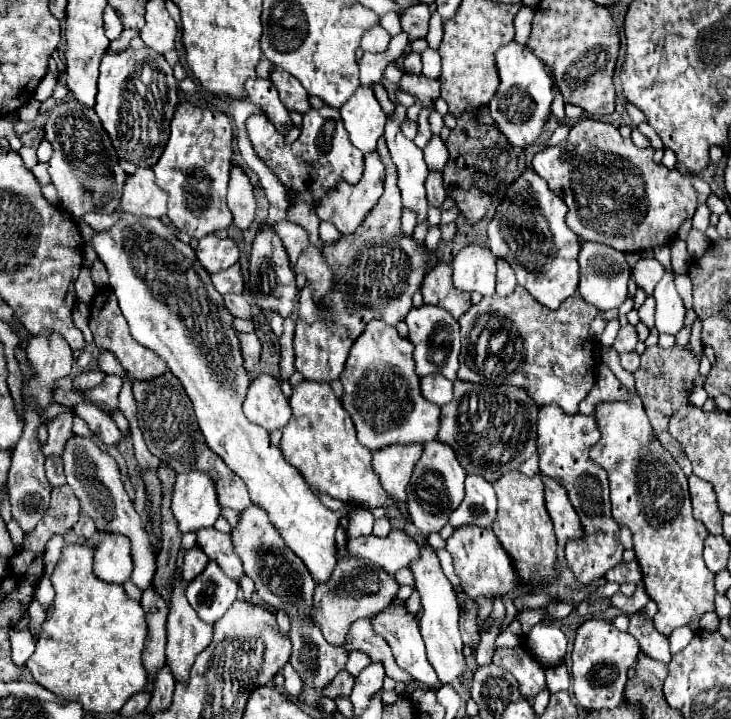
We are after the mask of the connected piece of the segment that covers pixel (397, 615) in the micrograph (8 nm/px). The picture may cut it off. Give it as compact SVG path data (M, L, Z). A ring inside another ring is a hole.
M403 602L391 604L385 612L371 618L375 632L387 640L397 664L419 682L437 682L433 666L427 662L419 622L405 610Z

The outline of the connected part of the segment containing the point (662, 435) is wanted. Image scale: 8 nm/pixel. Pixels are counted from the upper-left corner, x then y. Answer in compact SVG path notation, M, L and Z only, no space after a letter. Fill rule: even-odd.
M651 346L641 354L641 366L635 372L635 390L643 400L643 408L651 420L651 428L657 436L657 440L661 442L661 446L665 450L669 450L677 464L681 466L681 470L685 472L685 476L691 474L691 462L687 460L687 456L681 450L681 444L677 440L673 440L673 436L669 436L667 432L667 424L673 412L677 412L679 408L687 406L687 396L693 390L693 378L699 376L699 362L695 360L693 352L687 348L661 348L661 346Z

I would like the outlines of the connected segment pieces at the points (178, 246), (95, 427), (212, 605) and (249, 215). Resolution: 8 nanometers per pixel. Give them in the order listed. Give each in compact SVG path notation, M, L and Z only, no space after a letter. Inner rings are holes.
M121 212L119 222L113 224L109 230L101 230L93 234L93 238L87 244L93 248L93 252L109 272L109 286L117 296L119 308L129 324L131 336L145 348L151 348L155 354L159 354L167 362L167 368L181 380L185 392L193 402L195 416L207 446L217 456L221 456L223 462L237 476L243 478L243 482L249 488L251 502L265 508L269 520L275 524L285 544L305 562L311 576L317 582L327 582L331 570L337 564L335 530L337 530L339 514L325 508L319 502L319 498L311 492L303 476L291 464L287 464L281 450L271 444L269 432L257 424L251 424L245 418L241 406L249 388L249 376L243 368L243 356L239 350L237 332L231 326L233 316L225 310L221 294L213 288L209 272L199 264L193 248L171 236L171 232L161 220L139 218L127 212Z
M87 402L75 404L73 410L77 412L79 418L83 418L87 422L87 426L91 428L91 432L95 436L99 436L103 444L107 444L107 446L117 446L119 444L121 432L117 430L117 426L115 426L115 422L111 420L109 414L101 412L99 408L95 408L93 404L87 404Z
M209 562L209 566L187 584L185 596L203 622L215 624L237 600L237 590L237 582L229 580L217 564Z
M237 166L231 168L227 206L233 214L233 226L237 226L239 230L247 230L255 218L255 196L249 178Z

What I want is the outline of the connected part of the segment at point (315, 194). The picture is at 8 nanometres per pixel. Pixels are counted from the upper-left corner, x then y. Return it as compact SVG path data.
M323 106L319 110L305 112L301 134L291 146L285 144L283 134L275 130L275 126L269 122L265 114L253 114L245 122L245 126L247 126L247 134L257 156L271 168L271 172L285 186L291 202L317 204L329 194L329 190L337 186L341 178L347 184L357 184L361 180L363 156L349 142L349 134L345 132L339 110L335 108Z

